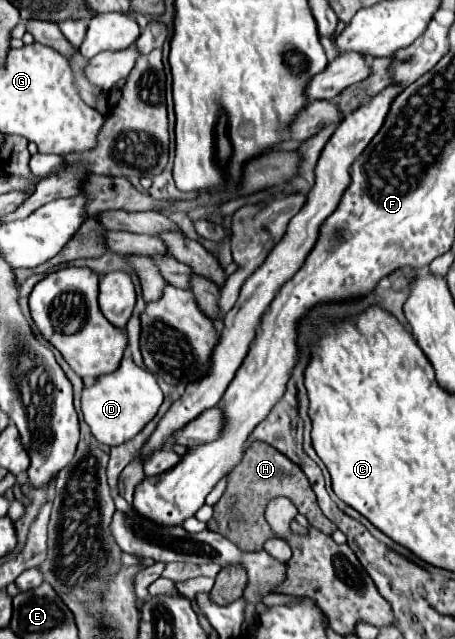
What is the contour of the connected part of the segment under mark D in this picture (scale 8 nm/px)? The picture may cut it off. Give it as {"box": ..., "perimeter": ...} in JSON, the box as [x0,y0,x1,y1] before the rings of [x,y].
{"box":[81,354,163,446],"perimeter":[[[129,354],[123,356],[119,368],[111,374],[103,374],[97,382],[83,390],[81,394],[81,410],[85,422],[91,428],[91,434],[107,446],[119,446],[139,434],[147,422],[151,422],[163,404],[163,392],[157,384],[153,372],[139,368]]]}

